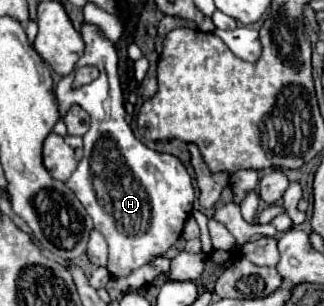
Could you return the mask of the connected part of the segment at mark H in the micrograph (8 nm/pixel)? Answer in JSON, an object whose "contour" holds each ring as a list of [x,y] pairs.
{"contour":[[[90,25],[82,27],[82,39],[86,49],[76,69],[96,65],[100,69],[100,77],[72,91],[74,73],[70,73],[56,85],[61,117],[74,104],[80,105],[90,115],[90,129],[84,135],[84,159],[78,163],[78,169],[66,185],[78,195],[94,219],[94,227],[108,241],[110,275],[128,277],[134,269],[158,255],[164,255],[174,245],[174,241],[182,235],[184,221],[191,214],[196,195],[184,165],[174,155],[148,149],[128,127],[115,44],[102,39],[98,29]]]}

